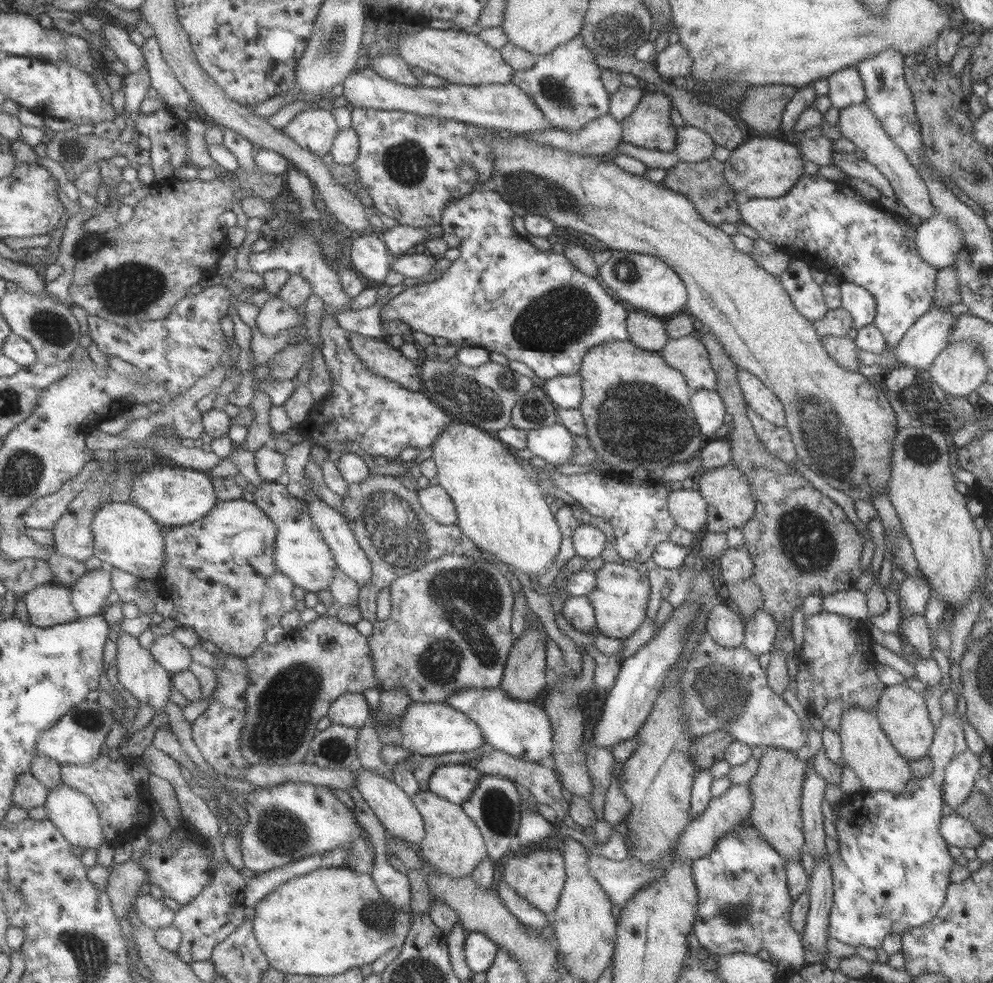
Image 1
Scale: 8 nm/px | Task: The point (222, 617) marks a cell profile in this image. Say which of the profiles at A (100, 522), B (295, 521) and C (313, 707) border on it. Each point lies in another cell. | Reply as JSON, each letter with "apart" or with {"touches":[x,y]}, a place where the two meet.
{"A":{"touches":[165,558]},"B":{"touches":[276,543]},"C":{"touches":[255,651]}}

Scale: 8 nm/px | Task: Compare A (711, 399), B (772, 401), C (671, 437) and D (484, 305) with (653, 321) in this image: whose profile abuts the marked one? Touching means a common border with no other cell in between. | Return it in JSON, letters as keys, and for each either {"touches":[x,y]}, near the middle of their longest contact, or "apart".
{"A":"apart","B":"apart","C":{"touches":[641,347]},"D":{"touches":[625,324]}}

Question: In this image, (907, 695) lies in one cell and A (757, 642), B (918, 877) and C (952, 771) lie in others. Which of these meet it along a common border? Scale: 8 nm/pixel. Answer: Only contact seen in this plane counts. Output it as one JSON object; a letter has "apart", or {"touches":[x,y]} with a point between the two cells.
{"A":"apart","B":{"touches":[930,742]},"C":"apart"}

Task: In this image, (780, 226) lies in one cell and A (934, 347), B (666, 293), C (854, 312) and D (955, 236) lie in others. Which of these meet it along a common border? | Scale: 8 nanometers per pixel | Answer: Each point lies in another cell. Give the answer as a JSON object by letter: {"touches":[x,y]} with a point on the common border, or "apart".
{"A":{"touches":[908,328]},"B":"apart","C":{"touches":[867,292]},"D":{"touches":[918,252]}}

